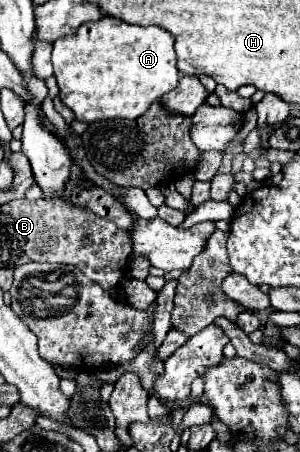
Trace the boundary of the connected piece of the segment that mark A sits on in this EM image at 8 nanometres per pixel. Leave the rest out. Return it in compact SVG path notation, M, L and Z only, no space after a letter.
M105 16L97 22L85 22L79 26L77 34L59 38L53 44L53 68L55 78L59 84L59 98L61 102L75 112L79 122L95 122L95 120L109 120L109 118L139 118L147 112L147 108L171 92L177 86L179 72L177 72L177 56L175 56L175 38L159 28L159 26L135 26L127 24L119 18Z

